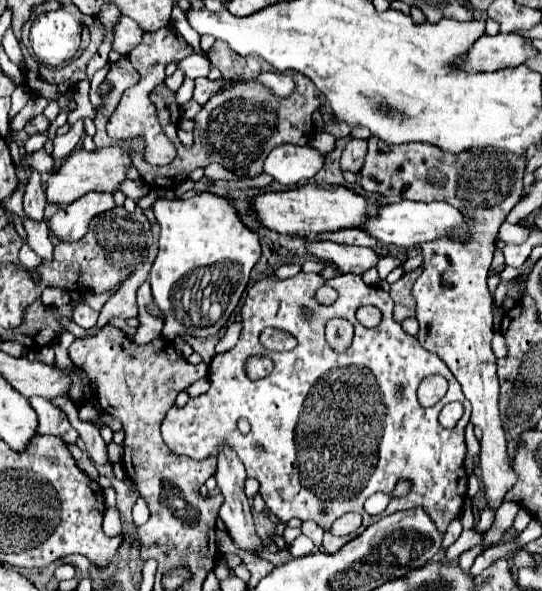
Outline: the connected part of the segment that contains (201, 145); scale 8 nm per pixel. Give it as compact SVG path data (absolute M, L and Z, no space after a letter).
M216 40L212 44L212 48L208 50L208 58L212 64L218 66L218 70L222 72L222 80L232 80L228 86L220 88L218 94L214 94L206 106L202 106L202 110L196 114L196 126L194 126L194 144L192 148L184 148L182 144L178 144L178 136L176 136L176 126L178 120L182 116L182 108L176 102L176 94L170 92L164 84L160 84L158 88L154 88L154 104L158 110L158 118L160 124L164 128L164 134L174 142L177 149L174 162L170 162L168 166L156 166L156 168L146 168L147 162L142 160L142 152L144 151L144 140L142 138L133 138L131 140L113 140L106 134L106 124L110 120L110 112L116 110L118 100L122 98L124 90L128 86L134 86L138 82L138 72L134 70L134 66L130 64L130 60L124 56L118 62L110 64L110 72L106 76L108 82L112 82L112 90L110 94L104 98L104 108L96 112L94 124L96 124L96 136L94 136L94 144L96 146L120 146L130 149L133 165L138 168L142 180L154 188L164 188L164 190L172 190L176 188L182 180L188 178L188 174L194 168L206 168L208 164L216 162L228 170L232 170L238 176L246 176L246 178L256 178L262 174L262 166L266 156L270 154L270 150L274 146L292 142L292 144L308 144L310 136L314 134L314 126L312 126L312 112L316 108L320 108L326 100L320 98L320 92L316 90L314 82L308 80L306 76L300 76L298 72L292 74L296 88L290 94L290 98L286 100L278 100L278 98L258 98L258 94L244 94L244 82L252 82L256 80L256 76L265 71L274 71L274 68L263 58L256 54L240 56L236 54L226 42Z

